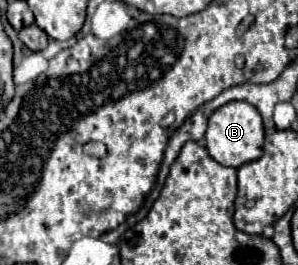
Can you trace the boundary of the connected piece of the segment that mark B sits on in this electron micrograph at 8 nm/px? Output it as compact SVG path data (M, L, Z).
M232 101L212 113L206 129L206 149L210 157L220 165L238 169L244 163L256 161L262 155L262 143L264 143L262 117L250 103Z

